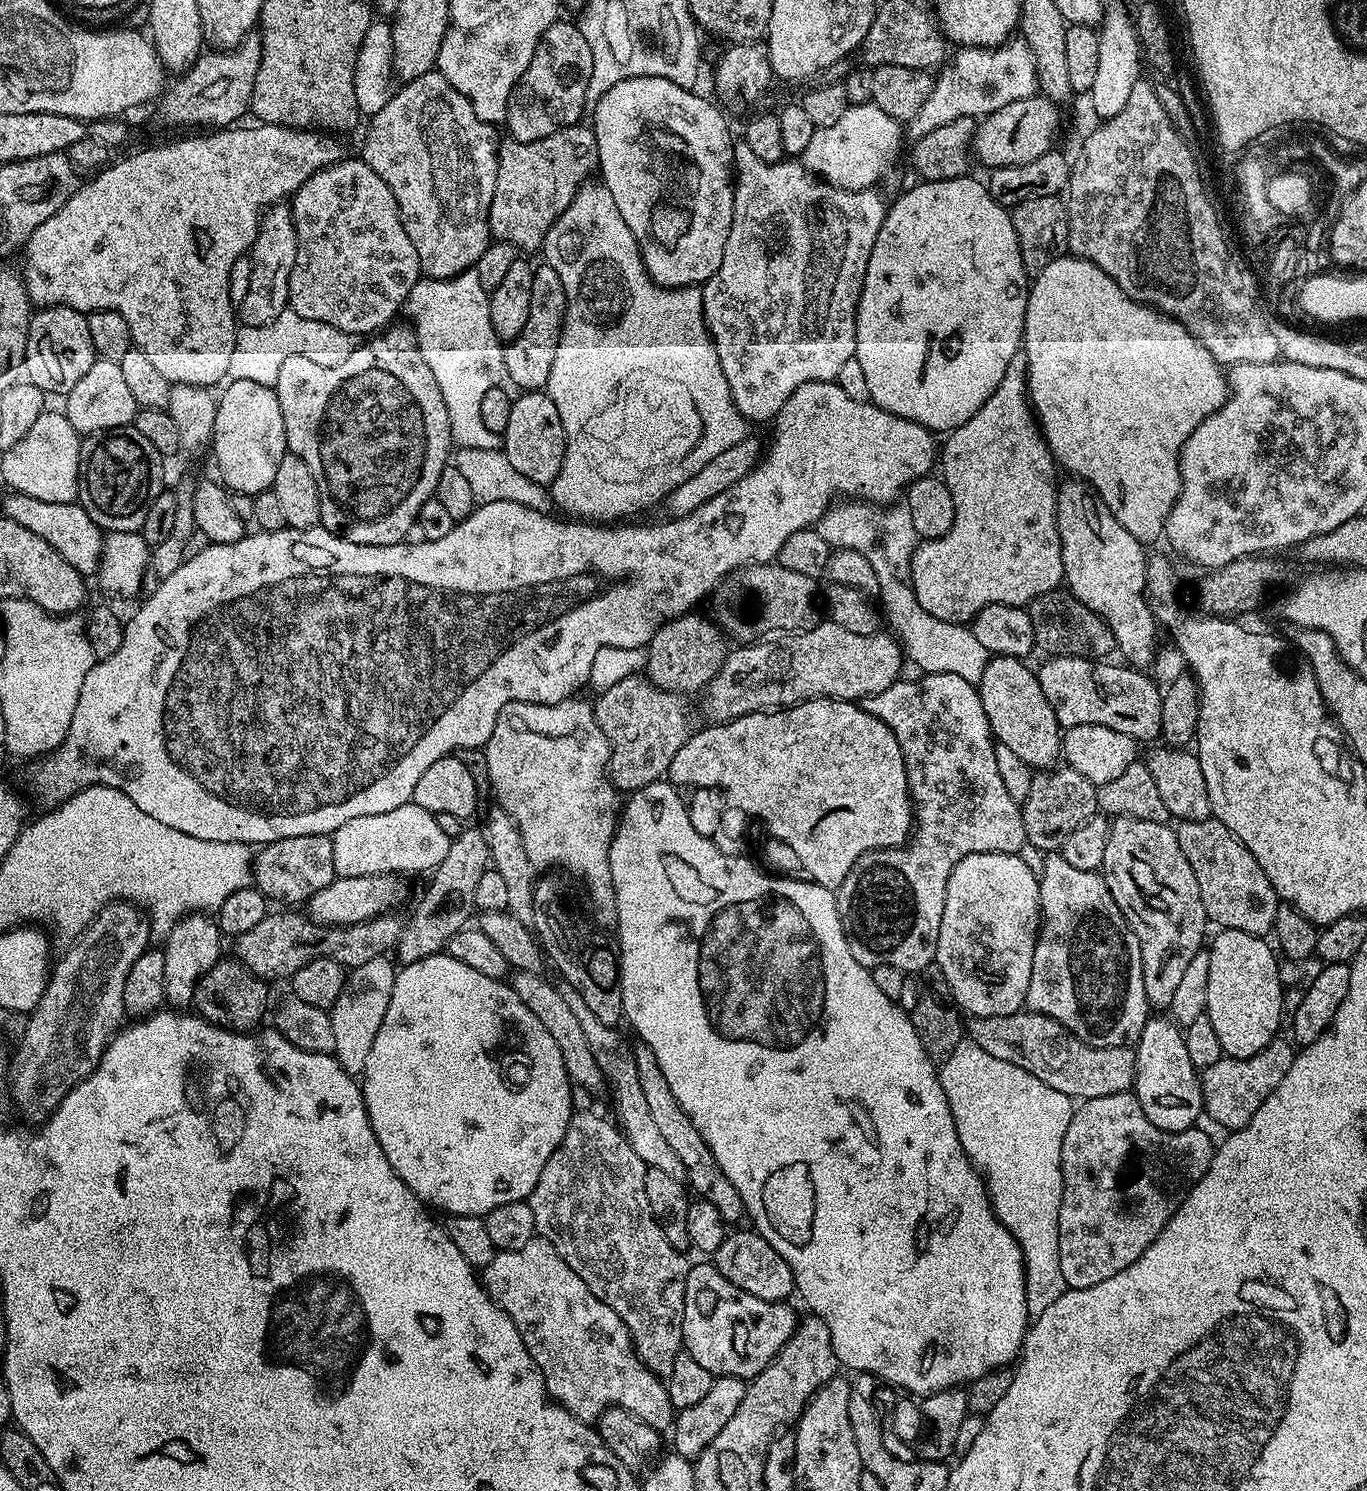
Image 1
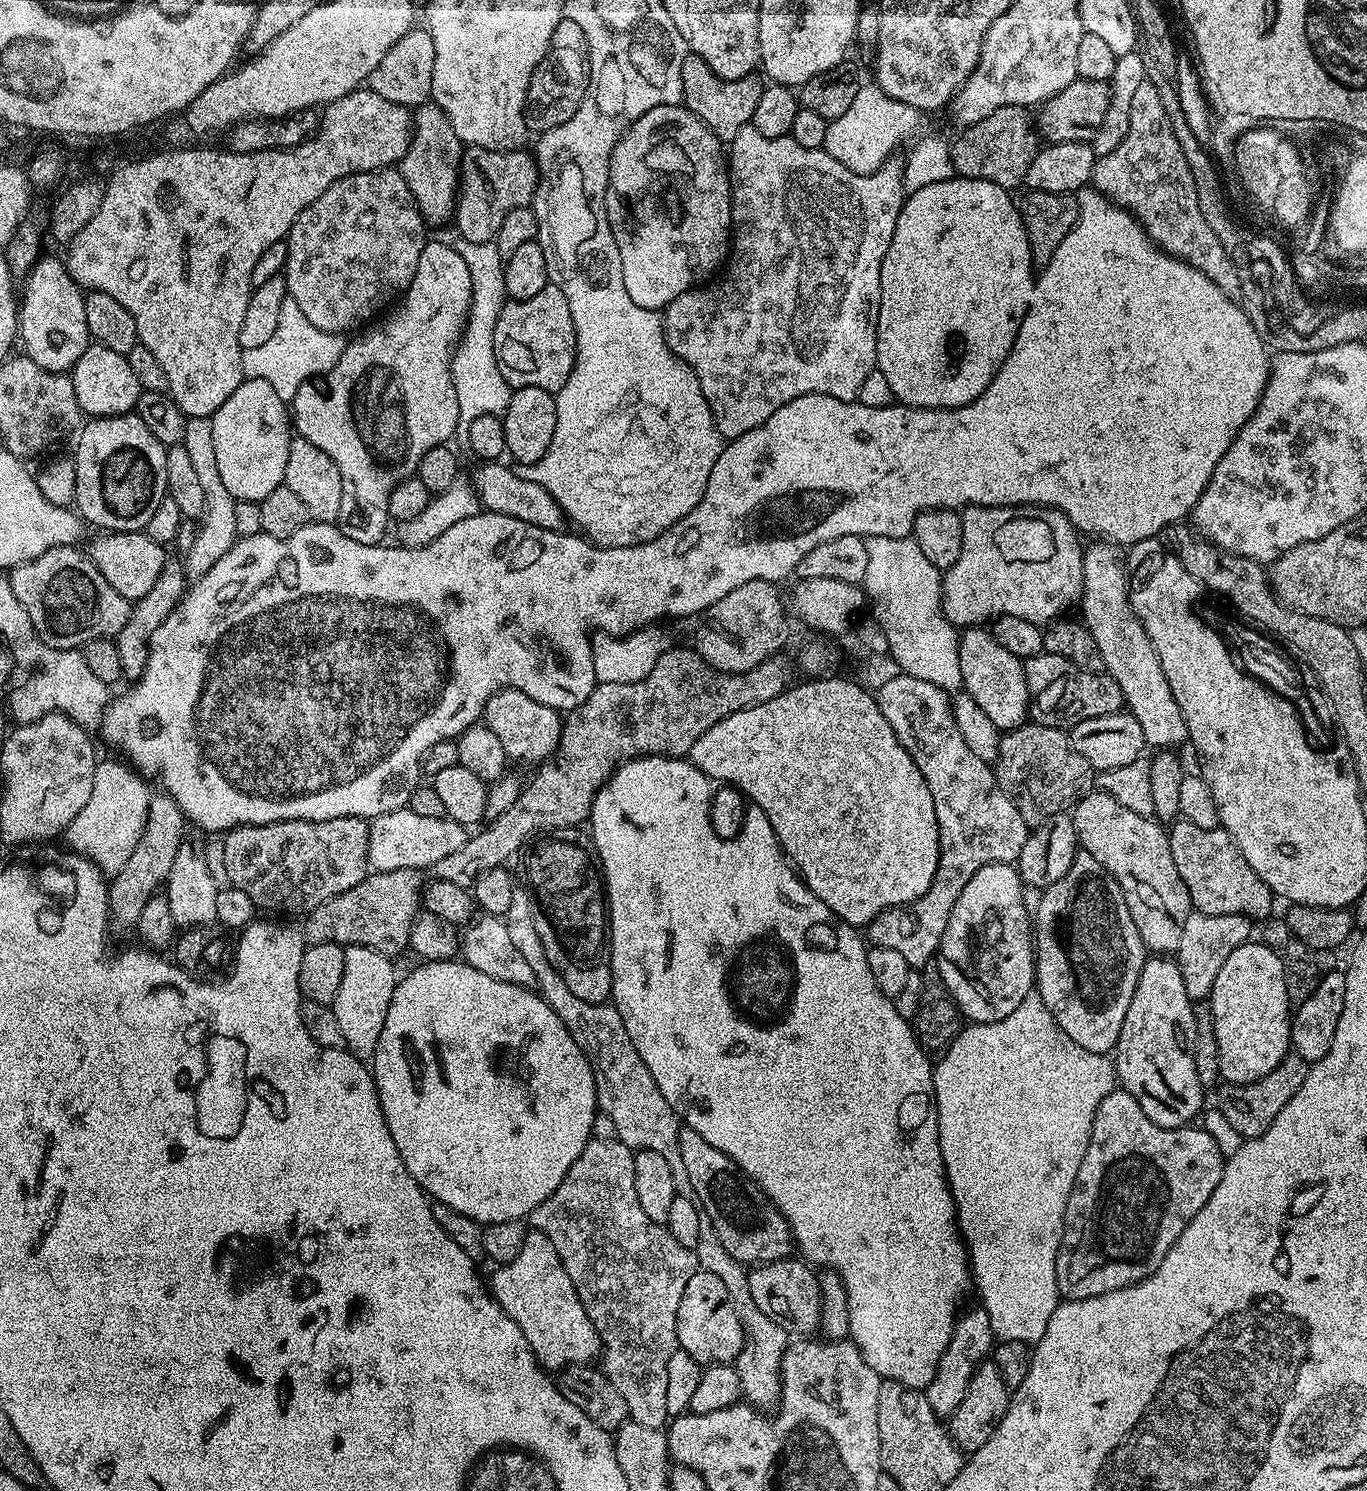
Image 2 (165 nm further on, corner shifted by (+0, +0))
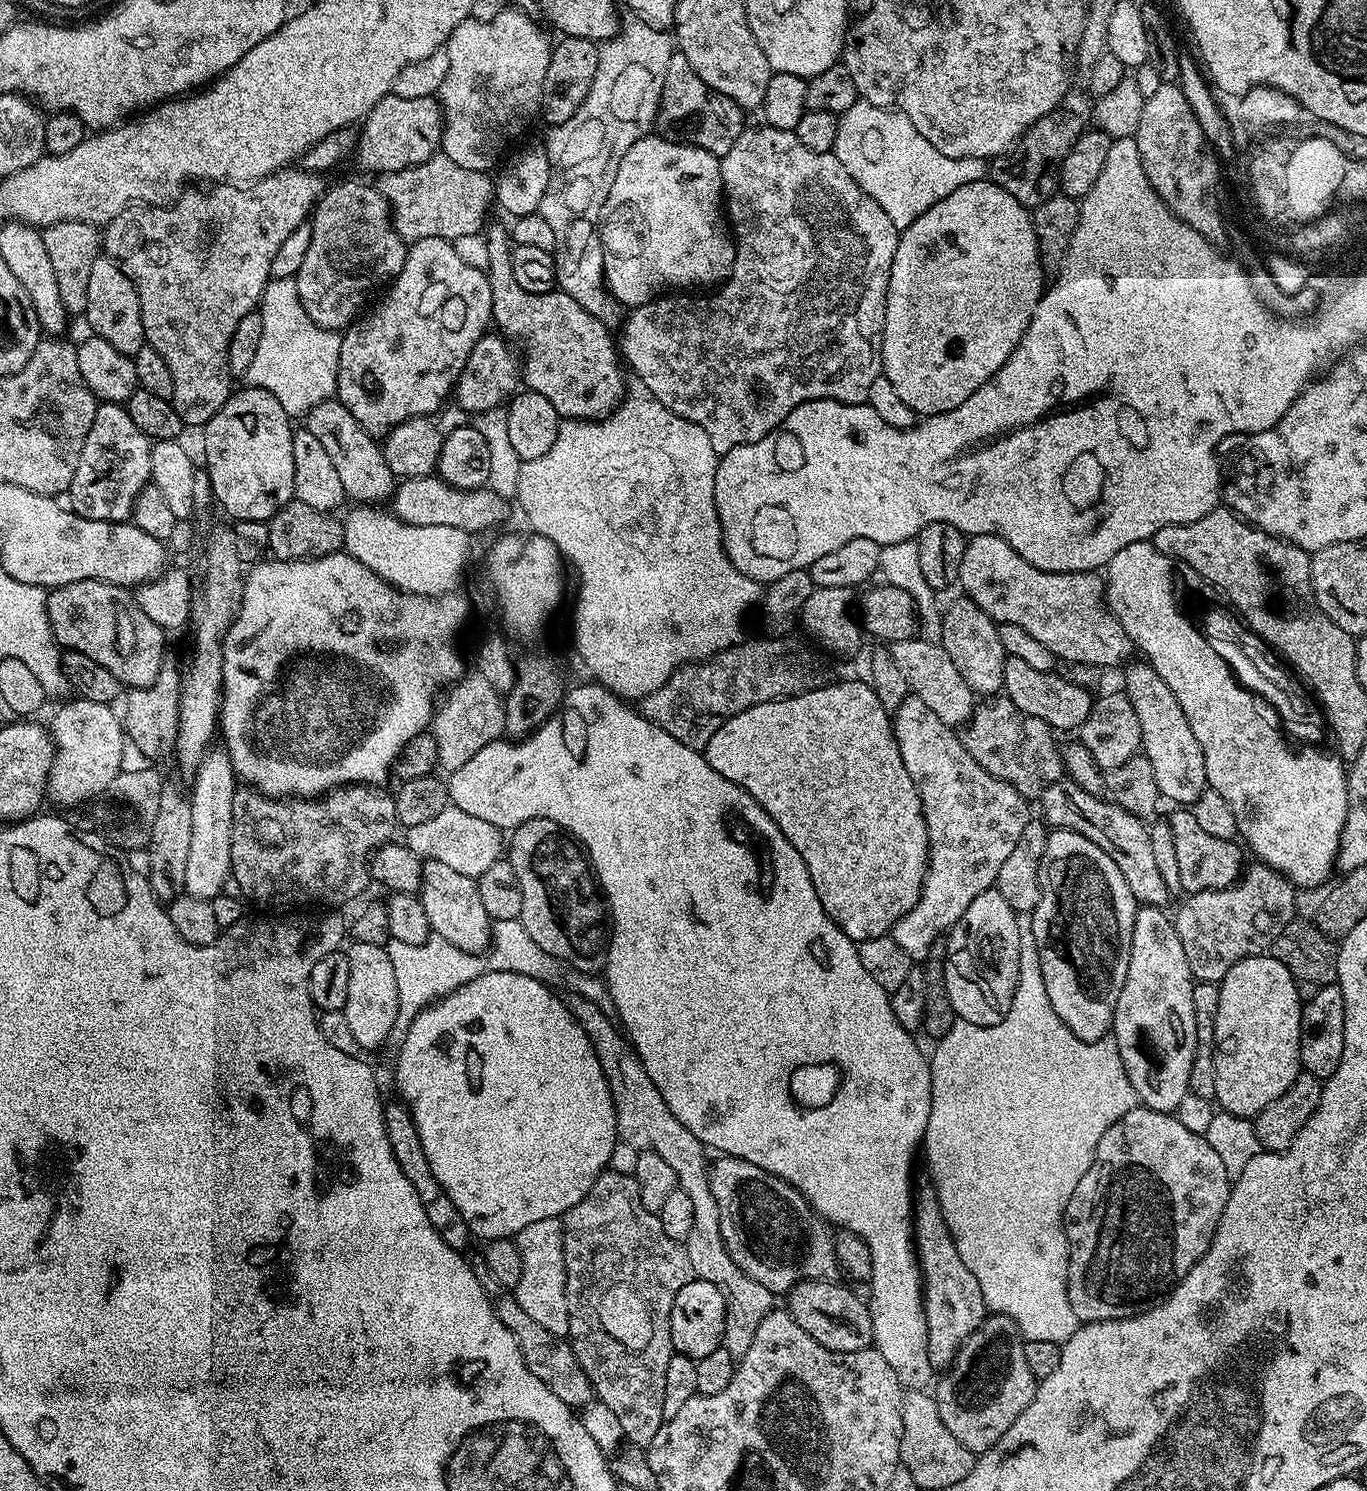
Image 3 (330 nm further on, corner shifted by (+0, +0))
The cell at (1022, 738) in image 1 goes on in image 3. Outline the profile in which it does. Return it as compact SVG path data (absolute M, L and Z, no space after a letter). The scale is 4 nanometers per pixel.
M967 598L959 599L954 601L949 608L943 609L940 617L942 634L939 643L946 650L946 654L950 654L950 662L954 662L958 674L962 674L962 682L970 686L972 693L980 698L995 697L1004 686L1006 655L999 627L996 621L988 617L974 601Z

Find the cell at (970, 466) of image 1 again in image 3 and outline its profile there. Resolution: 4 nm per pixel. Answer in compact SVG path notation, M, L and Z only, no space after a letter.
M982 534L981 536L971 537L964 545L964 553L962 554L962 562L960 563L959 587L964 587L963 595L967 599L974 601L985 614L997 625L1013 624L1014 626L1022 626L1022 630L1026 630L1026 634L1030 634L1034 638L1038 638L1038 642L1042 642L1042 646L1046 646L1052 651L1052 655L1064 662L1073 662L1075 664L1095 664L1101 670L1112 668L1115 664L1123 665L1124 647L1129 647L1130 641L1128 635L1124 633L1124 627L1120 625L1119 620L1113 616L1112 611L1108 608L1106 599L1106 580L1099 571L1094 572L1043 572L1038 570L1030 562L1026 562L1012 547L1007 544L1003 536L995 536L994 534Z

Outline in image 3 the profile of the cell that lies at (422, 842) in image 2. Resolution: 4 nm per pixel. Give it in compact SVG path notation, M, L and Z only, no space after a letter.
M451 806L444 808L442 814L434 814L430 822L422 822L421 825L408 828L406 834L406 846L416 857L437 860L458 870L458 874L466 874L473 878L480 877L502 856L501 829L495 828L490 822L482 822L482 818L473 818L464 810Z

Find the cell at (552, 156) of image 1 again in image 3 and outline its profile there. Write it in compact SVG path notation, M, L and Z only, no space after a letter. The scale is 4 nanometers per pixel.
M437 154L421 164L411 164L408 168L381 175L378 187L392 208L392 221L396 224L398 234L406 242L422 238L442 238L451 242L456 238L479 233L484 228L484 219L488 211L494 208L494 180L490 177L488 172L466 170L466 166L450 162L448 156Z

